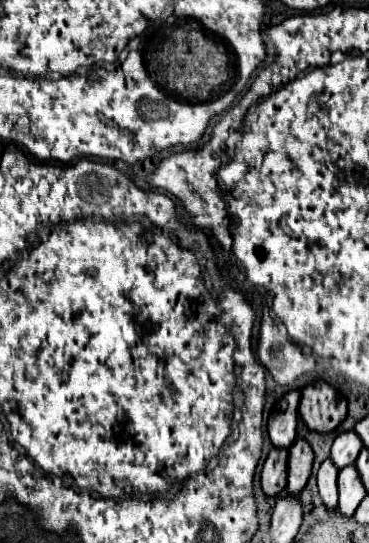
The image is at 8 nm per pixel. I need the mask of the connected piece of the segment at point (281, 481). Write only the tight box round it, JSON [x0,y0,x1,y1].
[262,449,288,497]

